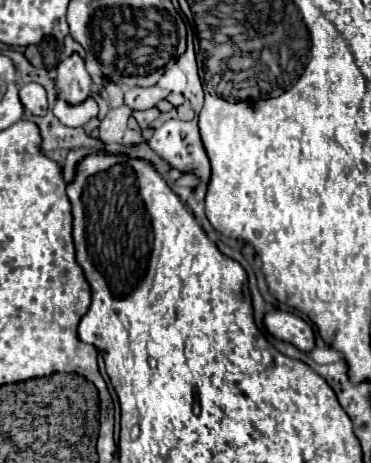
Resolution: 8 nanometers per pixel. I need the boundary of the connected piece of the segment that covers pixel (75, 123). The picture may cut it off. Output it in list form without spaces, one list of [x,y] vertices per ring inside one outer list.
[[[55,103],[53,115],[65,125],[65,127],[83,127],[89,119],[97,117],[97,103],[83,103],[77,107],[71,107],[67,103]]]

